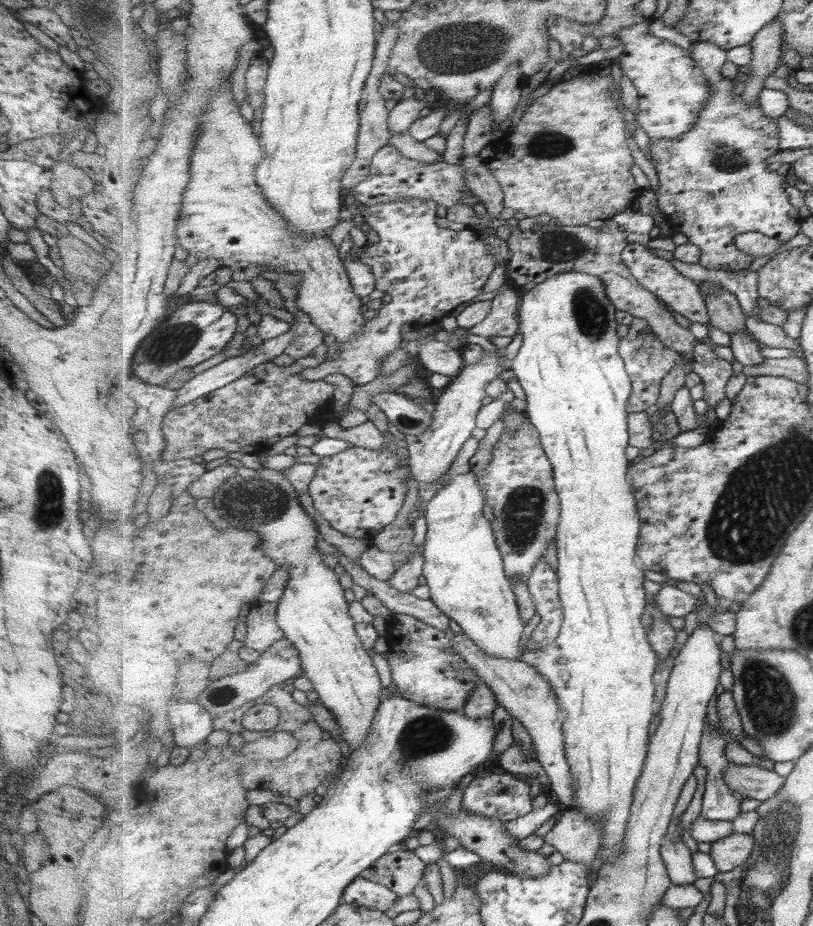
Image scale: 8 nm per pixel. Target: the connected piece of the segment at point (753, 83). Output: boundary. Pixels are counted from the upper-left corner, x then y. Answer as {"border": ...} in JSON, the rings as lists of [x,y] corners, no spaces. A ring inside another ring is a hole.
{"border":[[[774,18],[750,42],[754,52],[754,59],[748,65],[748,80],[745,81],[741,100],[747,106],[760,102],[761,92],[765,90],[763,81],[769,76],[777,75],[784,68],[781,64],[783,50],[784,26],[782,20]]]}

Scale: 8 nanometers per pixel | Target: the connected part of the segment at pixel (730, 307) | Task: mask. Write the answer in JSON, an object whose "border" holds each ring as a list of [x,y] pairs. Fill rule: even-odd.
{"border":[[[721,287],[714,293],[707,293],[705,299],[711,325],[730,336],[733,333],[748,333],[745,329],[747,314],[736,294]]]}

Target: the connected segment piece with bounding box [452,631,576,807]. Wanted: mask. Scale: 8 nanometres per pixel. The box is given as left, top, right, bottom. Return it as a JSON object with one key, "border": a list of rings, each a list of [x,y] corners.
{"border":[[[463,631],[454,634],[452,639],[455,650],[473,665],[481,680],[489,685],[498,698],[500,705],[509,712],[511,717],[520,721],[531,736],[538,752],[539,760],[551,781],[551,790],[555,792],[563,806],[572,806],[575,798],[574,778],[569,759],[567,758],[564,724],[566,712],[561,710],[557,702],[553,685],[533,665],[522,660],[495,658],[489,656]]]}

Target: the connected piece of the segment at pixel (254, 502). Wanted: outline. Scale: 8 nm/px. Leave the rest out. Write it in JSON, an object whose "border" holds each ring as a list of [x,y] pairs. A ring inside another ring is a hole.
{"border":[[[239,464],[237,474],[220,486],[213,498],[221,516],[224,516],[231,526],[257,531],[264,540],[262,548],[266,556],[275,560],[282,569],[289,568],[291,579],[285,587],[283,597],[277,603],[277,623],[283,630],[286,640],[293,643],[300,652],[304,675],[313,683],[322,704],[338,716],[337,722],[342,730],[340,737],[347,740],[348,747],[353,751],[366,743],[368,732],[382,703],[383,684],[373,658],[369,656],[356,632],[356,623],[349,614],[349,602],[339,582],[339,575],[323,564],[325,555],[318,550],[318,525],[314,517],[303,508],[301,500],[298,499],[299,495],[300,491],[286,477],[284,471],[264,467],[250,469],[245,464]]]}

